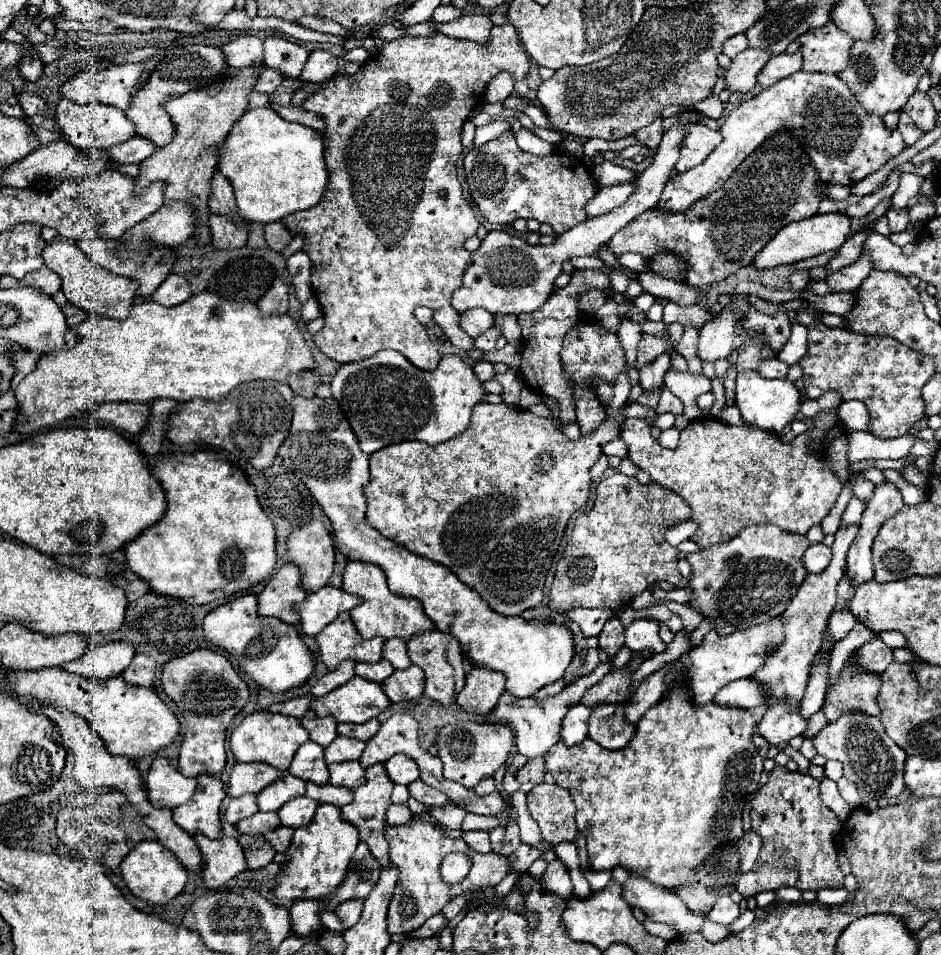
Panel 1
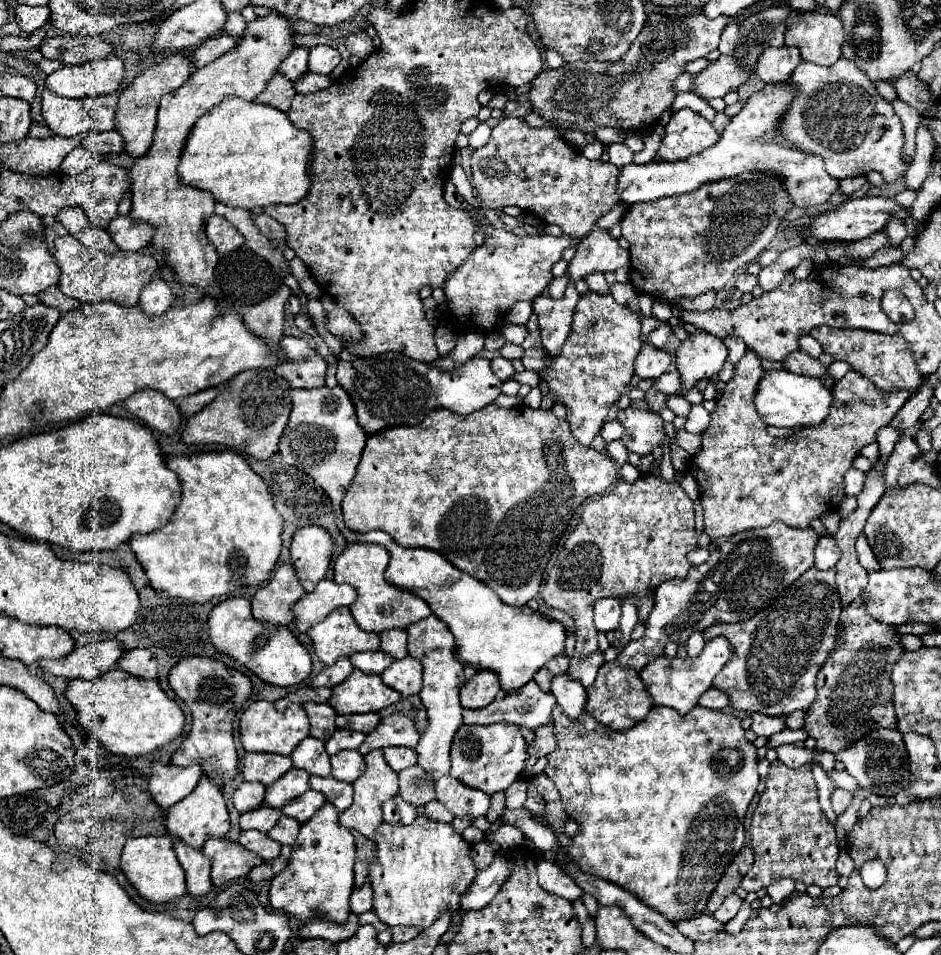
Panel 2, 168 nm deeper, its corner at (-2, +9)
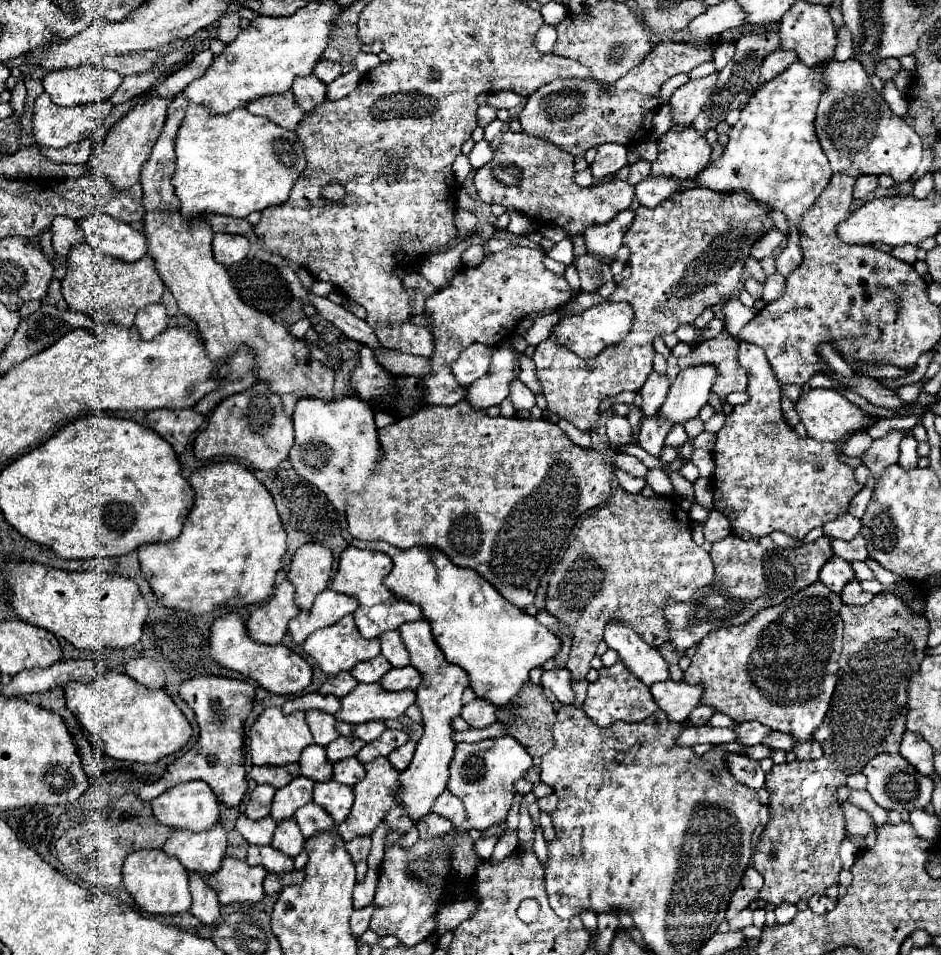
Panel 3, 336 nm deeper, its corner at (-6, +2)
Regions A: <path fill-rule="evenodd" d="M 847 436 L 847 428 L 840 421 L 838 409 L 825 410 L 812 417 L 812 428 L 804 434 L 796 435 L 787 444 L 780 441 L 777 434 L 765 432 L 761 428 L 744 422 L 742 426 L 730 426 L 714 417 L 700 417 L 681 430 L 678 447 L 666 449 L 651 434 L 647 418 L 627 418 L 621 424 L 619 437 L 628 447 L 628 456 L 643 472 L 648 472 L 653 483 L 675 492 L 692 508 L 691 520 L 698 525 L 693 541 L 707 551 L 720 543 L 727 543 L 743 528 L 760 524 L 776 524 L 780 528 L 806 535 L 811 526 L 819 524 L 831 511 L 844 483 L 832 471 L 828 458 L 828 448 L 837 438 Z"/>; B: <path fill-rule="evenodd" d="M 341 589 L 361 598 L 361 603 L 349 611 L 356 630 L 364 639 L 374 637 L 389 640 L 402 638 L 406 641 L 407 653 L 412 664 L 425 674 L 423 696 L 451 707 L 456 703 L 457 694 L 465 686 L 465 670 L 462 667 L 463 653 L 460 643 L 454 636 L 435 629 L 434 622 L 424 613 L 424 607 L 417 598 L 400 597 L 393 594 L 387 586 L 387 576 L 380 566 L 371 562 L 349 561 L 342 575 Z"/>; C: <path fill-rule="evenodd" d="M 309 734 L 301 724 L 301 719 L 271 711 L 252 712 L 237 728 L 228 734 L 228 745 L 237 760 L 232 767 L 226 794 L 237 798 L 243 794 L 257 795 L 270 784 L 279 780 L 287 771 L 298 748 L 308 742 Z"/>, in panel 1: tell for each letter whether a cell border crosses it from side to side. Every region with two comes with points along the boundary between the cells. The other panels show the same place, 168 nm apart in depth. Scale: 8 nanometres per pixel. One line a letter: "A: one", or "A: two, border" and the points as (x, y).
A: one
B: two, border (434, 629), (414, 634), (407, 641)
C: two, border (237, 762), (262, 761), (283, 770)

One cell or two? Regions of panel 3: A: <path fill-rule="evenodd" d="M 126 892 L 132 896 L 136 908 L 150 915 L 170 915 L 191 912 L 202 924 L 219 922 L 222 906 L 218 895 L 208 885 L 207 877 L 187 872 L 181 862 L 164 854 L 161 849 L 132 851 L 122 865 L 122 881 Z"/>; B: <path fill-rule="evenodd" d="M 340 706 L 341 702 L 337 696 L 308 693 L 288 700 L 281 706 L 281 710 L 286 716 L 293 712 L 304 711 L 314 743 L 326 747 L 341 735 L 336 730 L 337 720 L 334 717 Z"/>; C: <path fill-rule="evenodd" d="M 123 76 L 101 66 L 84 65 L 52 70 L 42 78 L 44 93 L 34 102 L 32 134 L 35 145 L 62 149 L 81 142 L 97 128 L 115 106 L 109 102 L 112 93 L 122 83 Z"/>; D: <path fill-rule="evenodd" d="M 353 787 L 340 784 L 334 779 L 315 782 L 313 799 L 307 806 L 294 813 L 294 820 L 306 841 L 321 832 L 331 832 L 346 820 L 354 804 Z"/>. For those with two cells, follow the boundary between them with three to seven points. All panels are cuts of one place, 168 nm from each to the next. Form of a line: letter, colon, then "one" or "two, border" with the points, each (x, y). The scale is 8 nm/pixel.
A: two, border (188, 873), (188, 890), (191, 897), (189, 910)
B: two, border (304, 712), (315, 708), (333, 715)
C: two, border (45, 91), (55, 103), (62, 106), (94, 101), (108, 101)
D: two, border (312, 802), (320, 806), (330, 816), (335, 825)

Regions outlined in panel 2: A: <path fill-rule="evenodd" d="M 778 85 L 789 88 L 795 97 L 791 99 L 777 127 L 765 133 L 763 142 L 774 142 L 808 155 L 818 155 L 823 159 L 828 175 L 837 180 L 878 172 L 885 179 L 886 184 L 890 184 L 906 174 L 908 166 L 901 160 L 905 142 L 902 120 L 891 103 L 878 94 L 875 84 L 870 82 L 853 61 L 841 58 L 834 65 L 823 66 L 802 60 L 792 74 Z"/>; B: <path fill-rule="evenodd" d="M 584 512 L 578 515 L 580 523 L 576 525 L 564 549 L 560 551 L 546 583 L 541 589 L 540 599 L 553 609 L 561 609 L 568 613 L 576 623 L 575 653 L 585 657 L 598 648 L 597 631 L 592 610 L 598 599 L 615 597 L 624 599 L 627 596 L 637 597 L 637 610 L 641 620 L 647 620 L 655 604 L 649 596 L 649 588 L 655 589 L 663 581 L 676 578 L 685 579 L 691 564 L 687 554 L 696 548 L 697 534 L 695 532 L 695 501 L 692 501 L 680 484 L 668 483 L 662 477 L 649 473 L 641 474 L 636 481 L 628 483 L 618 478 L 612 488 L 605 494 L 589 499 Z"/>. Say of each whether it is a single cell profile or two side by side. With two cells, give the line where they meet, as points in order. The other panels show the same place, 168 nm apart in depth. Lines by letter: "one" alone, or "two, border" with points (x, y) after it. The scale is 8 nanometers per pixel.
A: one
B: one

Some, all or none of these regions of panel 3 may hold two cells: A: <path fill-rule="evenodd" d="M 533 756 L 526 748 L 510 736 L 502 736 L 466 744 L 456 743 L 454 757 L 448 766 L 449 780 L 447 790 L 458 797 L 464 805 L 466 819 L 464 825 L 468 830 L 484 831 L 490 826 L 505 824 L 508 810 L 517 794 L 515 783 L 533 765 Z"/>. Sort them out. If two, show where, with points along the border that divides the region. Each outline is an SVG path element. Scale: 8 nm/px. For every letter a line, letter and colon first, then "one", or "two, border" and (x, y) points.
A: one

